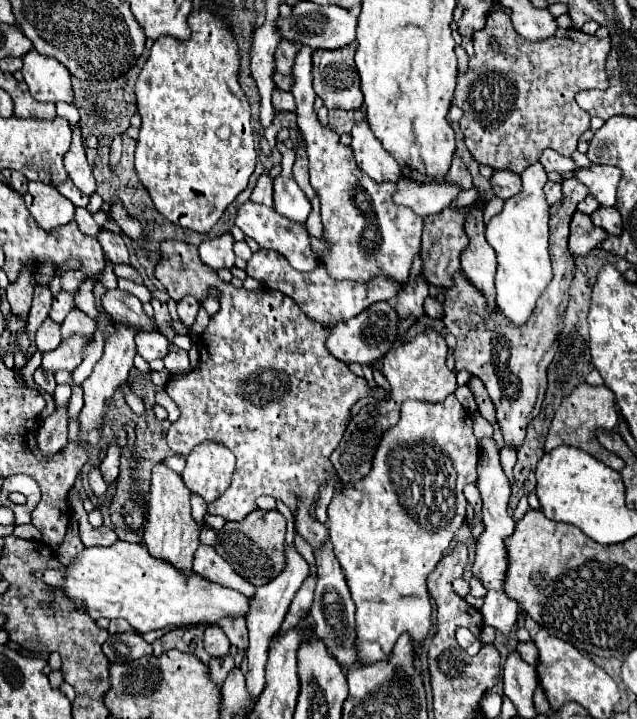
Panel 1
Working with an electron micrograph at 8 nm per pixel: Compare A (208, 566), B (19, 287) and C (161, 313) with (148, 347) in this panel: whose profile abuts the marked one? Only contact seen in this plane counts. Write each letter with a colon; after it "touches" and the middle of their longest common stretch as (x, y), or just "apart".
A: apart
B: apart
C: touches (165, 336)

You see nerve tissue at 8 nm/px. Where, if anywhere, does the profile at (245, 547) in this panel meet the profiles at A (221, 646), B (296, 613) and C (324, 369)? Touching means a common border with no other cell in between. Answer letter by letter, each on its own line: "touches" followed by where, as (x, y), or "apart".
A: apart
B: apart
C: touches (244, 517)

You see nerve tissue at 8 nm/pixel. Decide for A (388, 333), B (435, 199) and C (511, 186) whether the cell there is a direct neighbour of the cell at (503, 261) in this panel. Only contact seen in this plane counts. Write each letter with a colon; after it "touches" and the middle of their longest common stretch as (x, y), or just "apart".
A: apart
B: apart
C: touches (520, 189)

